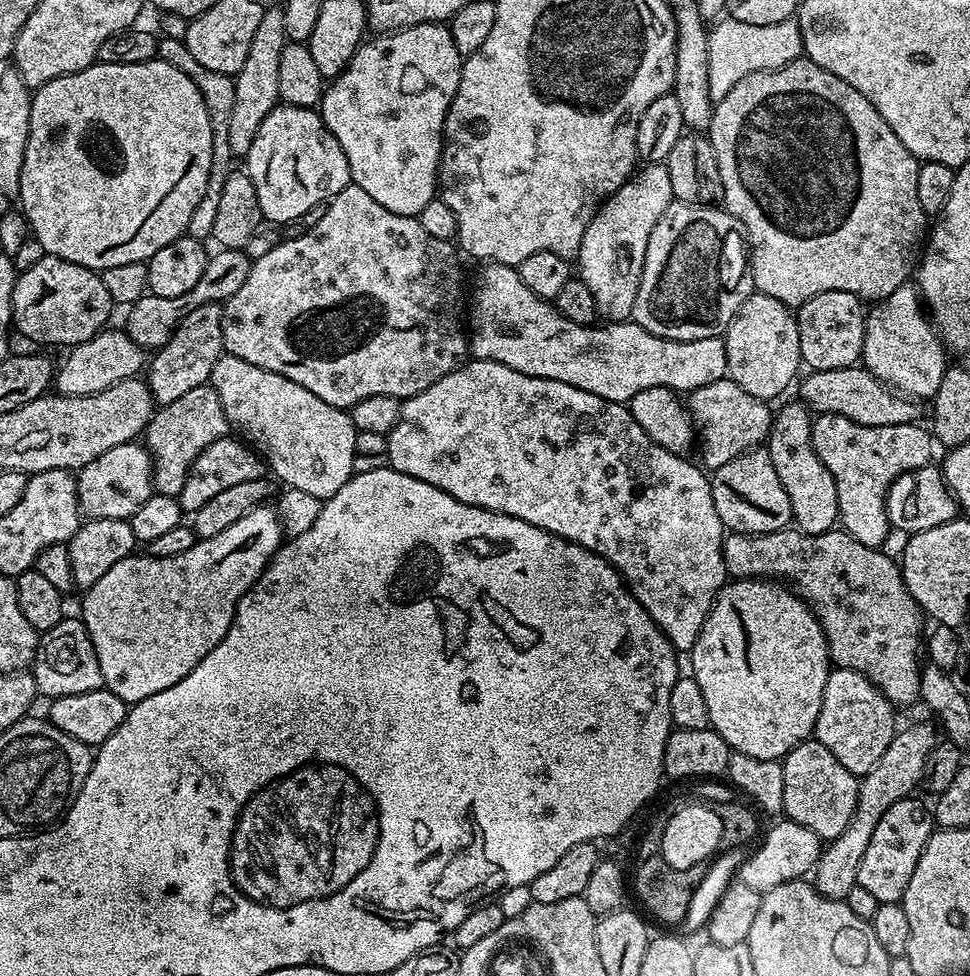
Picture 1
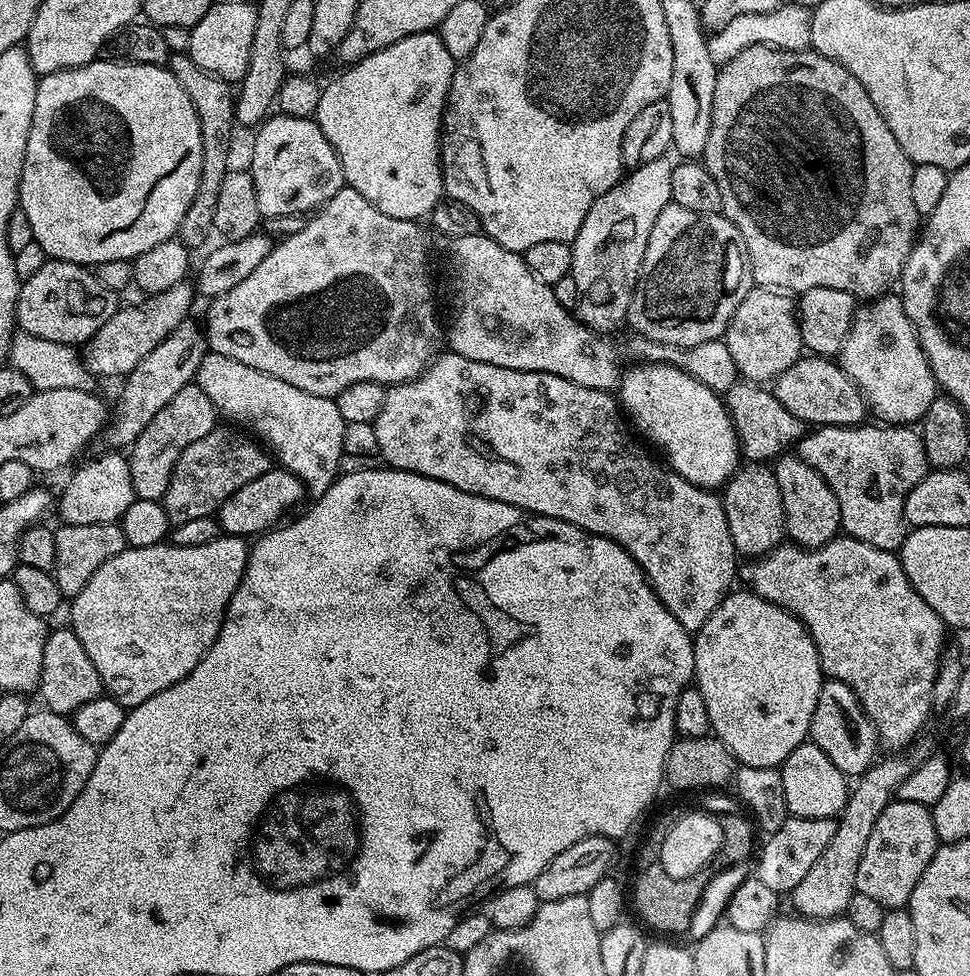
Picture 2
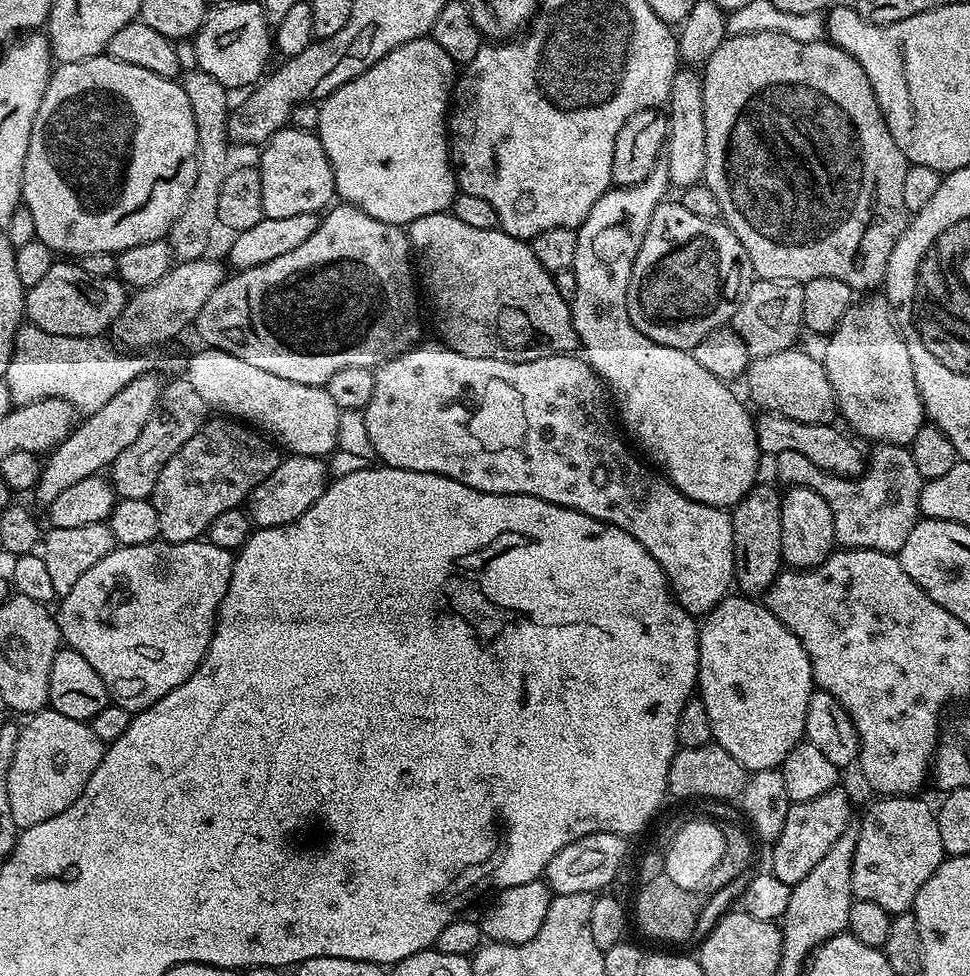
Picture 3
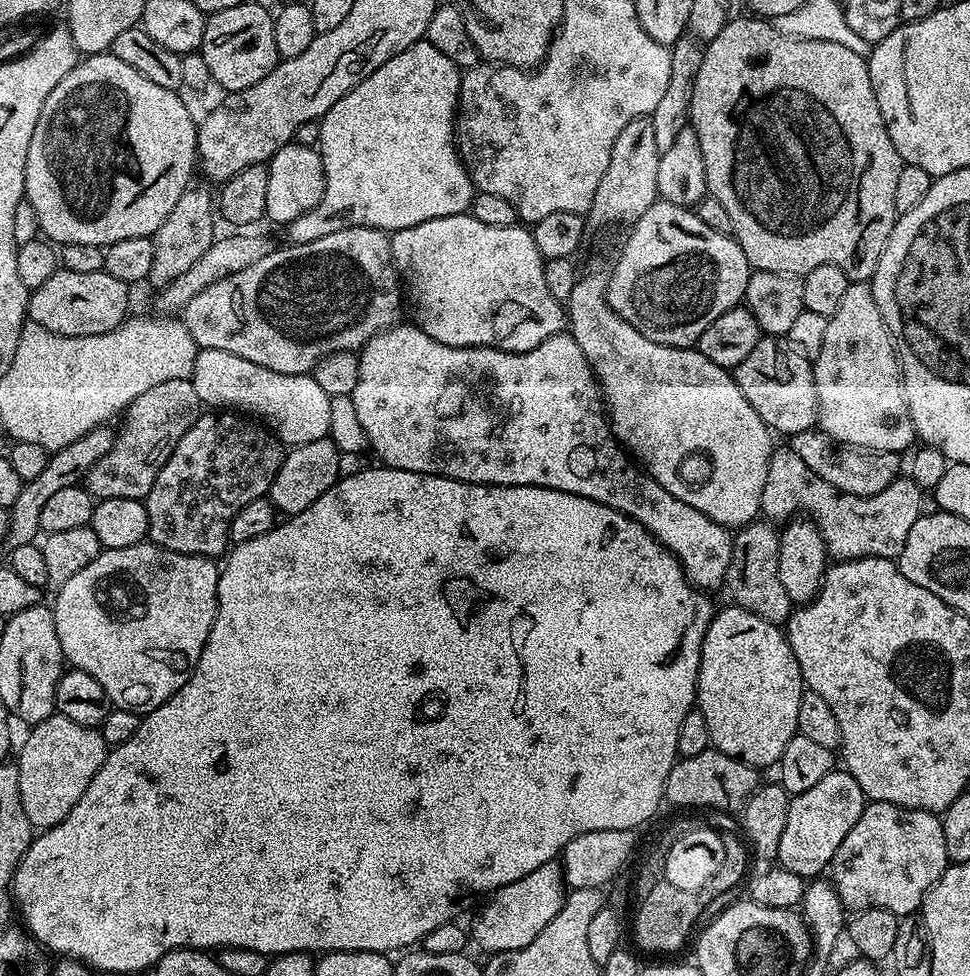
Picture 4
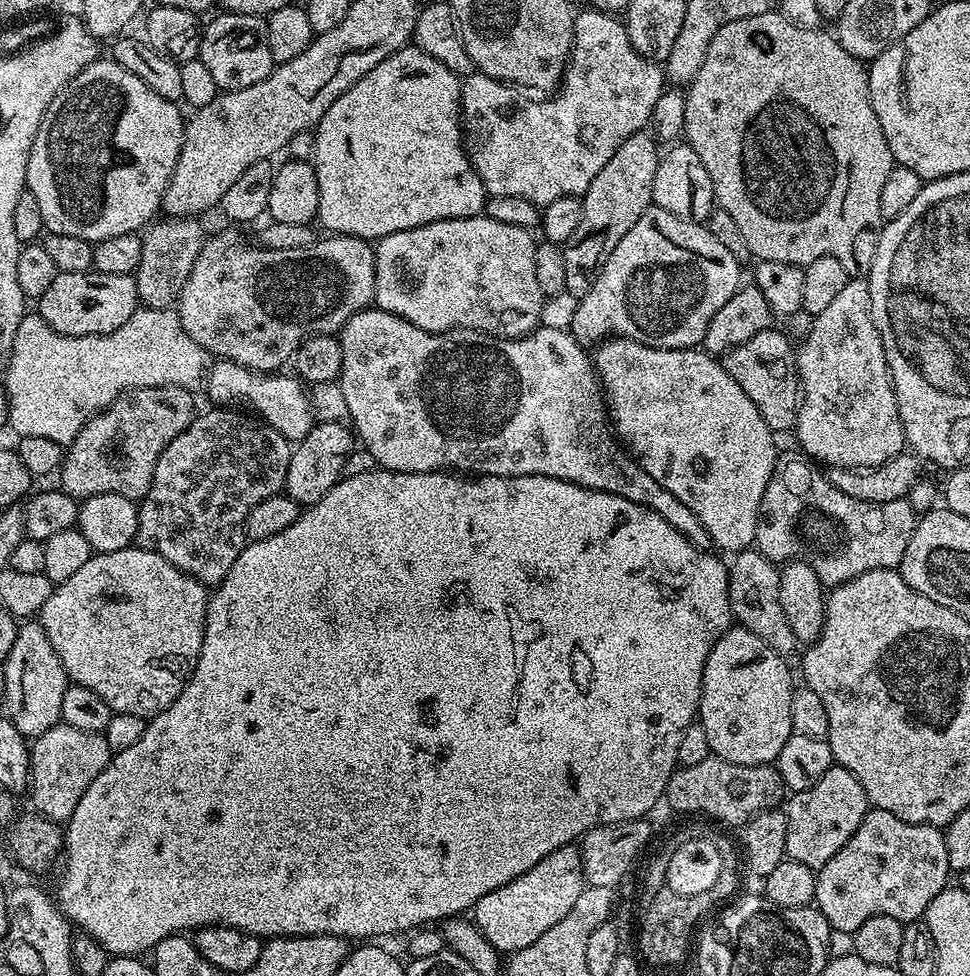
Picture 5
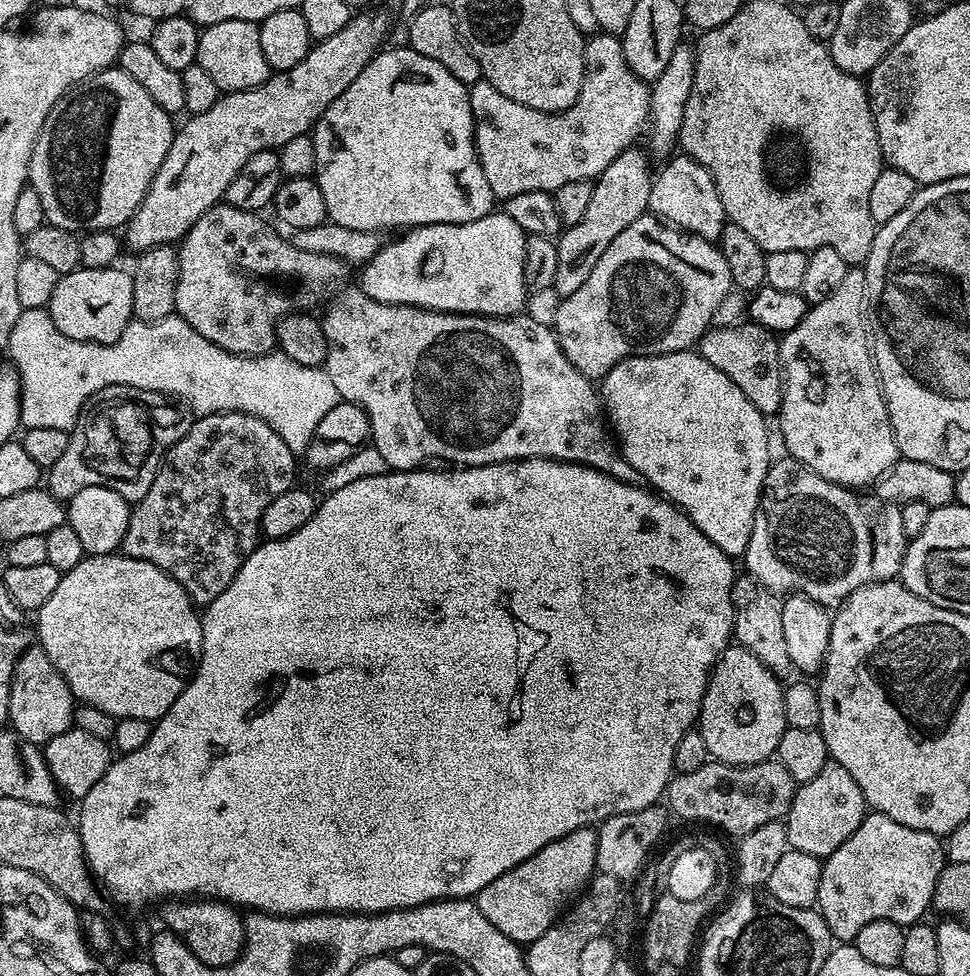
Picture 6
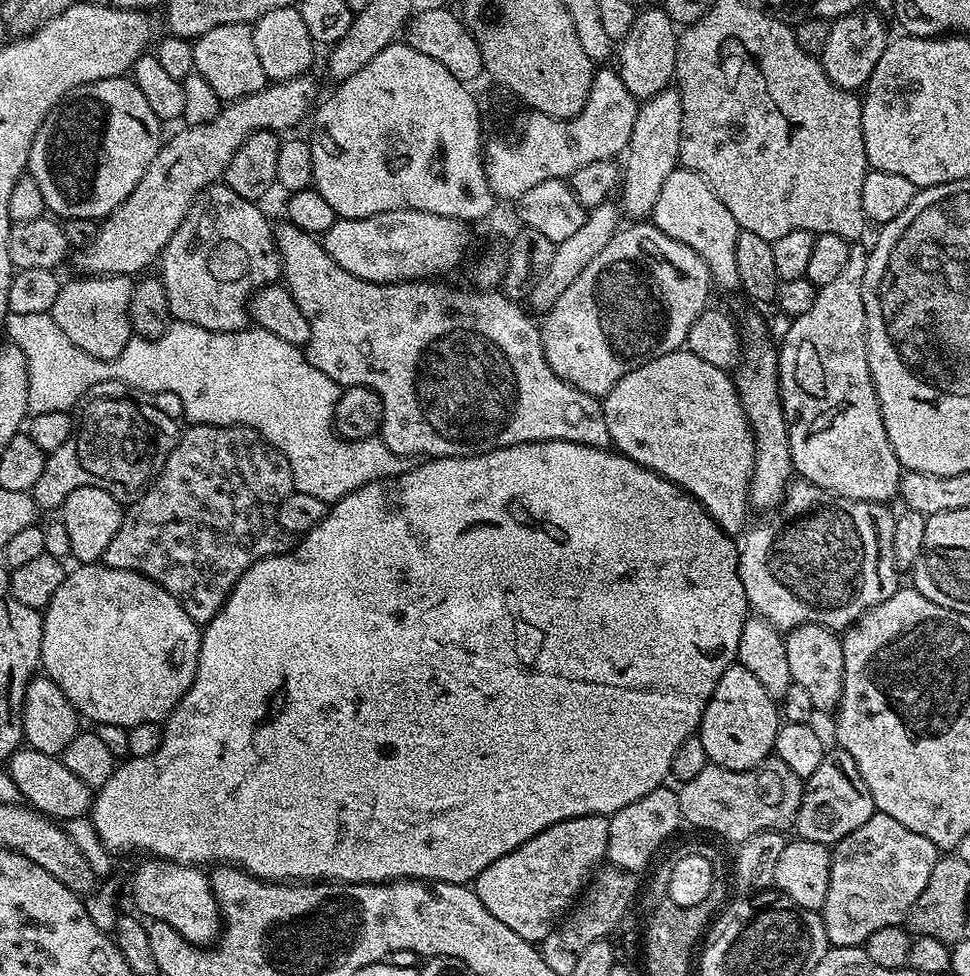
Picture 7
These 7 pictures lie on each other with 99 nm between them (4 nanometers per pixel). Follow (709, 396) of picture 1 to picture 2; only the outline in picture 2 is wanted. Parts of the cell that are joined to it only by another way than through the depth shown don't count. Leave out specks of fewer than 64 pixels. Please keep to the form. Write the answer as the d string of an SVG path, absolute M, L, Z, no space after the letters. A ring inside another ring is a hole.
M737 382L730 391L726 393L726 407L728 417L732 420L732 429L736 431L736 440L740 443L740 454L748 462L772 462L785 455L795 445L797 440L801 440L806 433L804 421L794 418L782 402L778 402L775 391L767 387L751 382Z

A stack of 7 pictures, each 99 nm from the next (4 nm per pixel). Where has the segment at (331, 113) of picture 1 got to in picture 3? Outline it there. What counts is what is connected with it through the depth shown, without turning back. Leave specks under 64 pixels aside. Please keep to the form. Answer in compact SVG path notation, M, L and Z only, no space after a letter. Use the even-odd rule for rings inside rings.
M431 38L415 40L398 46L398 50L390 50L390 54L386 54L386 58L374 62L374 66L370 66L370 70L358 74L358 78L346 82L341 88L334 90L334 94L330 94L324 99L320 104L318 135L322 146L326 150L326 158L332 167L334 182L336 183L336 196L343 203L352 204L358 210L370 214L370 218L378 218L378 222L401 226L410 225L423 216L448 212L451 209L452 200L456 196L458 189L456 187L456 174L452 170L450 159L446 121L450 111L450 97L454 87L454 77L457 72L457 65L450 58L450 54L446 54L446 50L442 50L442 46L438 46L438 42L434 42Z

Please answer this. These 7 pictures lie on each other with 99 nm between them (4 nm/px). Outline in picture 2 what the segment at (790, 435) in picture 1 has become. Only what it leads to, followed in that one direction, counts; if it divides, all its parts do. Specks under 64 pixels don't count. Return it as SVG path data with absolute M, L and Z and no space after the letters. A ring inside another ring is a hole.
M785 454L775 461L774 471L778 478L778 490L782 490L782 510L784 511L784 530L787 539L793 544L799 544L802 548L821 548L826 542L830 542L841 531L840 511L838 510L838 498L834 498L834 490L802 458L795 454Z

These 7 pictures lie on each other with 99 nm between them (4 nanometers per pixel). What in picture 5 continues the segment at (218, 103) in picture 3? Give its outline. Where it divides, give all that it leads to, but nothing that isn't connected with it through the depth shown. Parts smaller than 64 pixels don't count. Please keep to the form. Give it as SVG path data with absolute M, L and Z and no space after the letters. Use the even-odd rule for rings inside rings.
M191 216L160 218L143 233L142 262L134 273L143 307L172 308L179 301L182 286L186 286L186 278L190 278L190 270L194 270L194 262L198 262L198 254L206 239L206 231L200 223Z

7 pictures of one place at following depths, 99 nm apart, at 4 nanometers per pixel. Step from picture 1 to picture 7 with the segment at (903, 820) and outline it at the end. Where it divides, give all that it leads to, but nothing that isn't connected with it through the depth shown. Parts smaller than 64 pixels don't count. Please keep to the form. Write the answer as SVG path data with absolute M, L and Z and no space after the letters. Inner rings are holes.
M876 812L866 822L862 822L862 826L854 830L854 834L846 834L846 838L839 840L831 849L831 854L830 886L826 890L822 915L828 943L834 948L863 946L866 938L874 934L874 930L900 924L907 917L914 902L918 902L918 894L926 890L926 882L930 882L930 874L934 874L938 859L938 850L934 842L930 842L930 838L922 838L922 834L906 830L902 822L894 822L894 818L881 812Z

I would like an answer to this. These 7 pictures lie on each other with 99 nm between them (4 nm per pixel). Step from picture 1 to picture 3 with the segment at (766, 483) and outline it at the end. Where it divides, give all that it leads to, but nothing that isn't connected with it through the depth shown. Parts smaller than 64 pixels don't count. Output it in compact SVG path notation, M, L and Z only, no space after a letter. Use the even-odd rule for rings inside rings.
M757 483L731 509L734 530L734 584L741 593L763 594L782 571L781 493L768 484ZM740 587L740 588L739 588ZM757 592L757 593L756 593Z

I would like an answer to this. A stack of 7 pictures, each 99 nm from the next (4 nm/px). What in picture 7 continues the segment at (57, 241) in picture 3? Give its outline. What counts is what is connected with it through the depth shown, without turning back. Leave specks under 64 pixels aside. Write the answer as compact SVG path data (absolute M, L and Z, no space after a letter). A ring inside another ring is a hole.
M111 76L98 82L90 82L67 92L46 114L34 142L30 146L27 171L42 190L45 209L53 217L64 220L103 221L115 208L122 206L126 198L142 182L142 174L154 162L162 143L162 121L150 110L142 90L124 76Z

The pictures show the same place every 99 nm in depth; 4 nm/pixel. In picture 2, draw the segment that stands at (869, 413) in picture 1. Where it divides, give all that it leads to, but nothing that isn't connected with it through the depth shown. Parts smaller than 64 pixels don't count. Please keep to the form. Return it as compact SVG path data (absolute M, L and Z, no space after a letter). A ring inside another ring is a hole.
M801 355L800 360L790 366L790 370L776 377L774 391L778 402L782 402L782 406L794 414L794 418L804 421L808 426L859 426L865 423L870 412L860 387L844 373L835 359L827 356Z

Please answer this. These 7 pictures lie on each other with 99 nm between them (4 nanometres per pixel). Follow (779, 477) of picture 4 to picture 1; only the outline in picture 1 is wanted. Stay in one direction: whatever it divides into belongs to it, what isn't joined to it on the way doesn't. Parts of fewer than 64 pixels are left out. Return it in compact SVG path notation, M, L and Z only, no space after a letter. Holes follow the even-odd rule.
M819 413L812 421L812 441L818 458L830 470L830 478L834 478L834 486L838 486L839 527L848 532L862 546L880 548L883 540L890 533L888 515L886 514L886 498L894 481L902 474L918 470L922 466L933 463L932 448L934 437L923 423L899 424L898 426L862 426L858 422L850 422L850 418L842 418L842 414Z

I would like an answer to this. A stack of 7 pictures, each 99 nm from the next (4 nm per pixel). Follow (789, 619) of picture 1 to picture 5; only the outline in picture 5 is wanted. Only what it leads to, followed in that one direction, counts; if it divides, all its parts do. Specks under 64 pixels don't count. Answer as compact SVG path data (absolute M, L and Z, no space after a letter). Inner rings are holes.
M739 626L727 628L722 638L714 642L702 674L698 713L698 722L702 730L706 730L706 742L710 742L713 756L742 766L775 762L782 746L786 746L786 742L793 734L790 722L790 698L794 681L788 673L788 663L785 657L770 646L766 646L766 642L762 642L762 638L758 638L758 634L754 634L748 628Z

